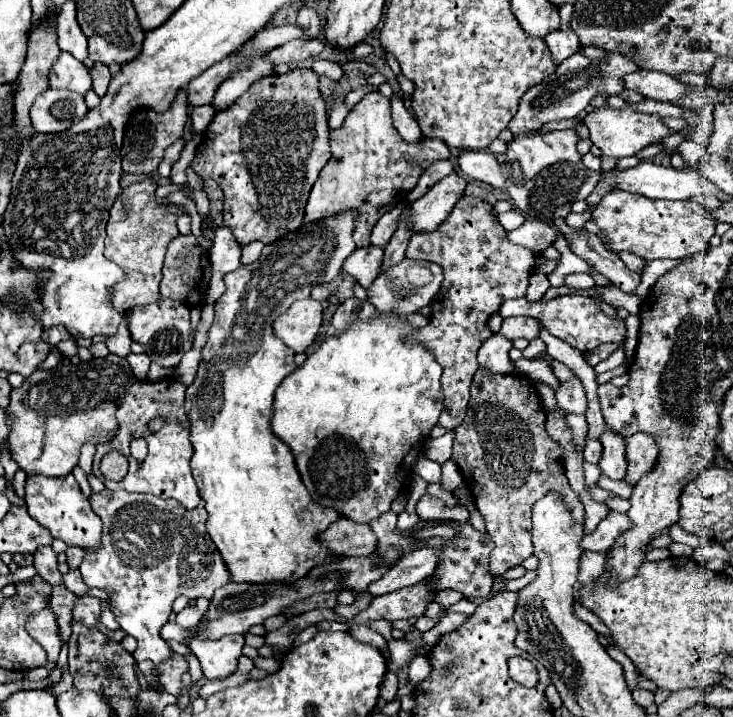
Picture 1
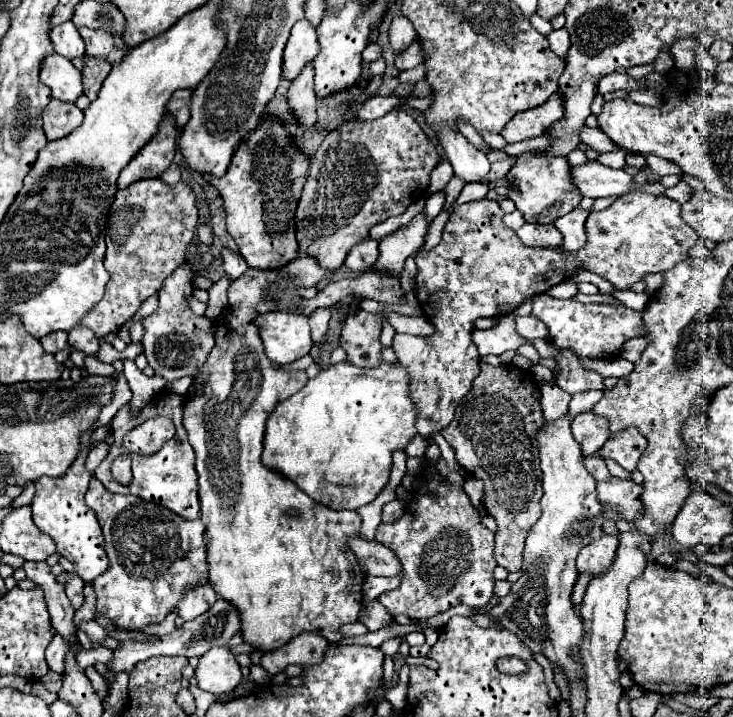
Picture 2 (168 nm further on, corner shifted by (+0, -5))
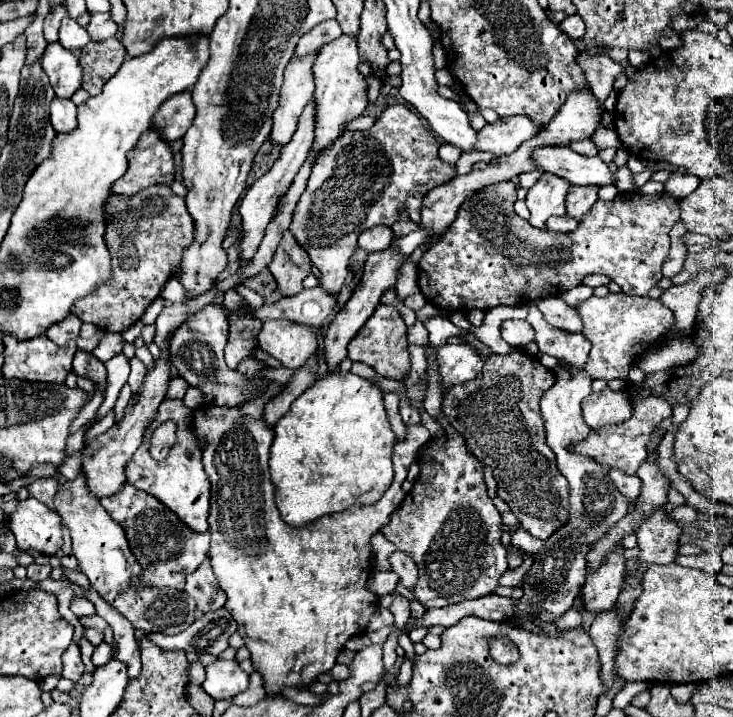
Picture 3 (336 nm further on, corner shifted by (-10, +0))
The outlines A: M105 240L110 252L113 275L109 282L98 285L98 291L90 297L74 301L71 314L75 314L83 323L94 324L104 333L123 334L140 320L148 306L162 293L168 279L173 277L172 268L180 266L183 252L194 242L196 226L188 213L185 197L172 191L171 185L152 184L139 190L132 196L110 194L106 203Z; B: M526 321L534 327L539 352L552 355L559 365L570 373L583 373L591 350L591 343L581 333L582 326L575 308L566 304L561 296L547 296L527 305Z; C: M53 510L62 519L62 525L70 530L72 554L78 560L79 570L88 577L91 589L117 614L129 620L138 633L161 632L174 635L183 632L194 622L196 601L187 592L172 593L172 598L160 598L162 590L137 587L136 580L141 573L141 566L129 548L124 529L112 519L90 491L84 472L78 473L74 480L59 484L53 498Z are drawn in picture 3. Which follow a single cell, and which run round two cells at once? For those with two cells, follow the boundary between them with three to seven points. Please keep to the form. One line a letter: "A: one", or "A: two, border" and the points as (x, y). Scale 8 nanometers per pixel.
A: one
B: two, border (532, 303), (537, 307), (543, 318), (553, 327), (580, 333)
C: one

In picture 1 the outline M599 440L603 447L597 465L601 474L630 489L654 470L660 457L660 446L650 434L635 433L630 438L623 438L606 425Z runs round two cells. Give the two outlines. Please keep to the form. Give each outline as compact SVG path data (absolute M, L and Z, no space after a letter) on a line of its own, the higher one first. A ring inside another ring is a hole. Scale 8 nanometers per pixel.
M606 425L599 440L603 447L603 454L601 454L597 466L599 466L602 475L620 483L627 471L626 439Z
M635 433L625 439L627 471L620 484L633 489L645 474L654 470L657 458L660 457L660 446L650 434Z

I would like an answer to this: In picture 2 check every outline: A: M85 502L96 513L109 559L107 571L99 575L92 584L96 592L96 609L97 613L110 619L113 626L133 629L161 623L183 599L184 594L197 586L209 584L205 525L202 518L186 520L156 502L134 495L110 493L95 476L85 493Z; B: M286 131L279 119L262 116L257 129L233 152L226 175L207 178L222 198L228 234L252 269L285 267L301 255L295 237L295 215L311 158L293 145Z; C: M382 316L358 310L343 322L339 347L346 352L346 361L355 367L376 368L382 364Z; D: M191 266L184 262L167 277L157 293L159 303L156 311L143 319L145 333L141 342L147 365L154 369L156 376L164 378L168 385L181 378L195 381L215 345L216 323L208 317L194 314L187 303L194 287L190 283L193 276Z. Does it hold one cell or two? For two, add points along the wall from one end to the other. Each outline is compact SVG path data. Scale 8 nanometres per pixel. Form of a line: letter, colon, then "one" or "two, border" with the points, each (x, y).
A: one
B: one
C: one
D: one

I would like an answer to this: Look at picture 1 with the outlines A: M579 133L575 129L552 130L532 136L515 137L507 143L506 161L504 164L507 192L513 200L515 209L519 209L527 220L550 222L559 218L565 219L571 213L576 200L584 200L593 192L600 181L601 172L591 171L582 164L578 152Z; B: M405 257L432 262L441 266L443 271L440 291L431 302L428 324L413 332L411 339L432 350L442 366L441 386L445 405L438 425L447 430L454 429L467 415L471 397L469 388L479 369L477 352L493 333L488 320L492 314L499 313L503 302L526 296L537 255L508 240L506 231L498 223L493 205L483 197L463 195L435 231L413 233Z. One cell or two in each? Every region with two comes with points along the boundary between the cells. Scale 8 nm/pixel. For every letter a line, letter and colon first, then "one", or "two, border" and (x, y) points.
A: one
B: one

